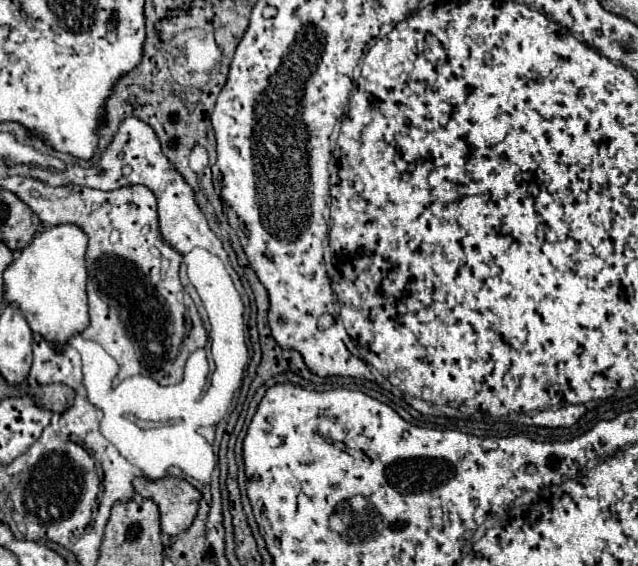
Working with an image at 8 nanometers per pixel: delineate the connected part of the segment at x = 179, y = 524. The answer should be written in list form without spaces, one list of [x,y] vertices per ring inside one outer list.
[[[165,476],[159,480],[135,478],[133,488],[143,496],[157,502],[161,512],[161,530],[169,536],[187,530],[197,516],[203,494],[187,480]]]

